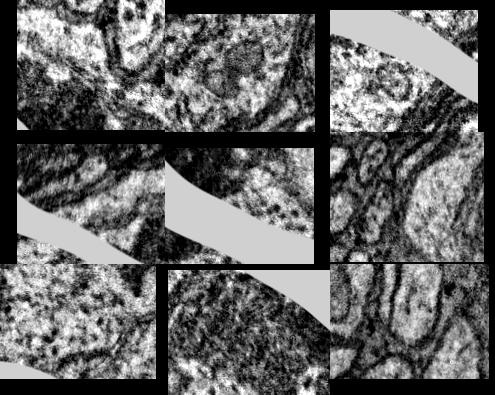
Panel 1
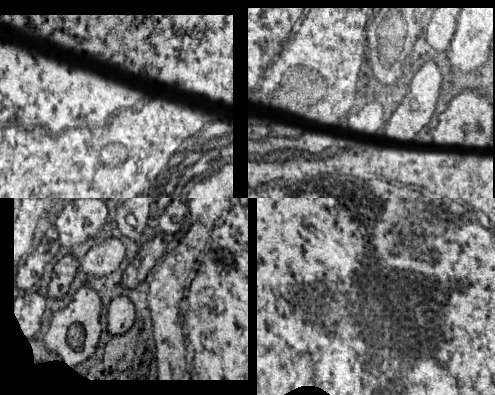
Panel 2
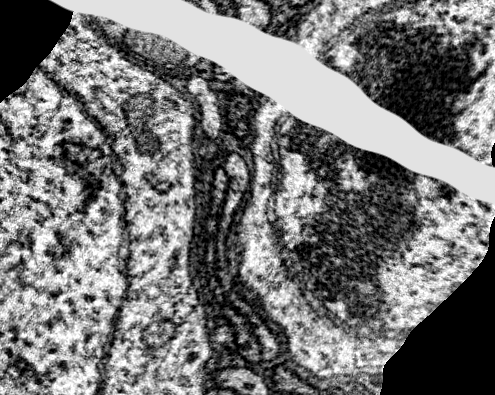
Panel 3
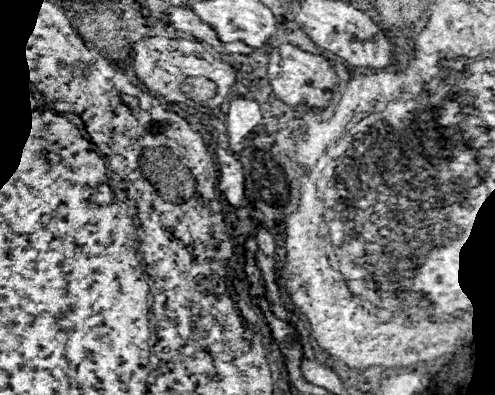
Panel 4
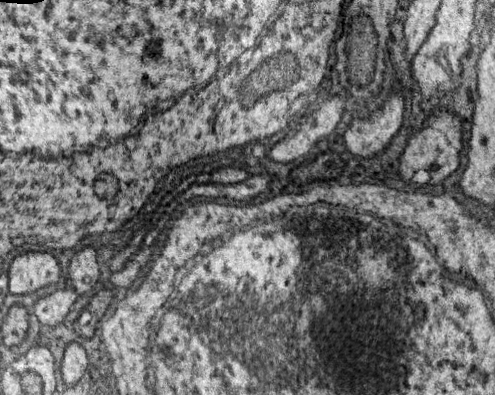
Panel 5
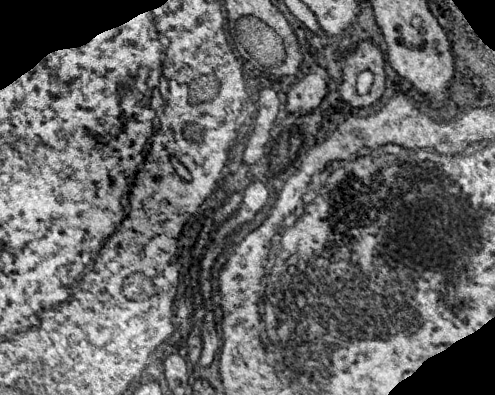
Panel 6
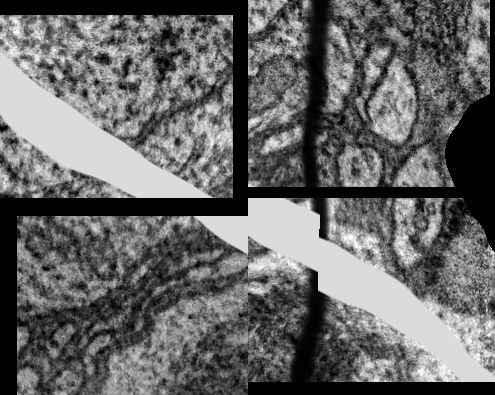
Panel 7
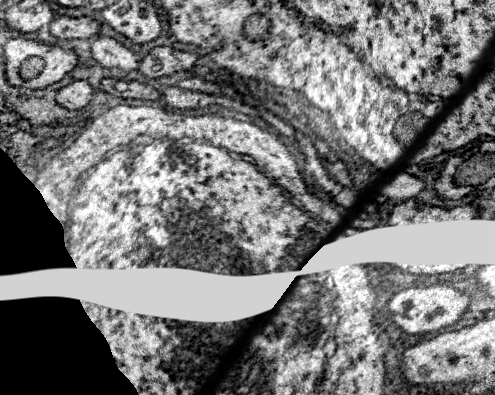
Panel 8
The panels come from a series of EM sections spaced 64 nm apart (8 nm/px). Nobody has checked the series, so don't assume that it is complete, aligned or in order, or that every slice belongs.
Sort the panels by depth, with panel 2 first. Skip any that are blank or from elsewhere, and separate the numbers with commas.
2, 8, 5, 3, 6, 1, 7, 4

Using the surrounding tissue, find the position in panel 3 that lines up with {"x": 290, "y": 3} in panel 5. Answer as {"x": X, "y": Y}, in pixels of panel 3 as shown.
{"x": 75, "y": 90}

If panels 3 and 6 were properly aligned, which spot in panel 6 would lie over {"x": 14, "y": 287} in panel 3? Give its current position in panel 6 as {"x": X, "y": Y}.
{"x": 17, "y": 179}

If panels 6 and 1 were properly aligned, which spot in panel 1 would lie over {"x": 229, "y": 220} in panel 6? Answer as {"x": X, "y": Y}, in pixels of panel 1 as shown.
{"x": 60, "y": 164}

